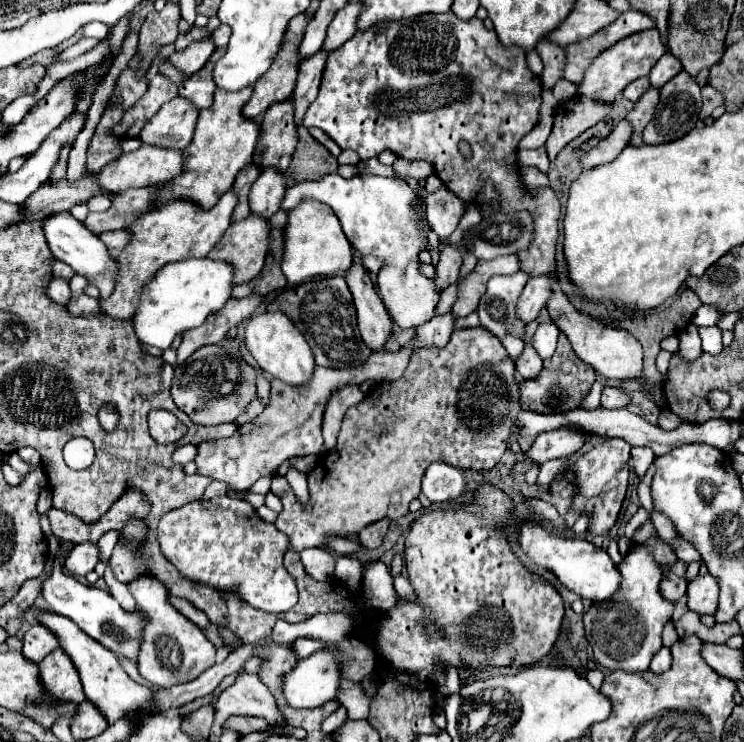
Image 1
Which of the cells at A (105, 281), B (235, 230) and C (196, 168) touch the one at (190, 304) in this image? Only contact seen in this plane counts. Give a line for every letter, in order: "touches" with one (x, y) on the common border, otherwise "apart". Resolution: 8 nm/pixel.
A: apart
B: touches (228, 262)
C: apart

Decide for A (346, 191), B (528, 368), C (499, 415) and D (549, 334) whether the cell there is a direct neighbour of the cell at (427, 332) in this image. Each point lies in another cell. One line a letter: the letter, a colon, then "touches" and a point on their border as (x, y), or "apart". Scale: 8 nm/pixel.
A: touches (426, 321)
B: apart
C: touches (436, 345)
D: apart

